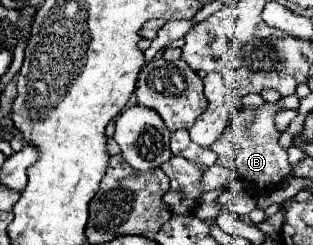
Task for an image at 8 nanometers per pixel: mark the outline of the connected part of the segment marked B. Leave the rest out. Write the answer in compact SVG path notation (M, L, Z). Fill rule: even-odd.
M266 102L262 106L240 106L228 120L226 130L220 138L210 146L212 152L218 154L216 164L232 168L236 178L256 192L276 190L284 184L284 180L292 178L292 164L286 158L286 150L280 146L280 130L276 128L274 116L280 112L280 106L274 102Z

